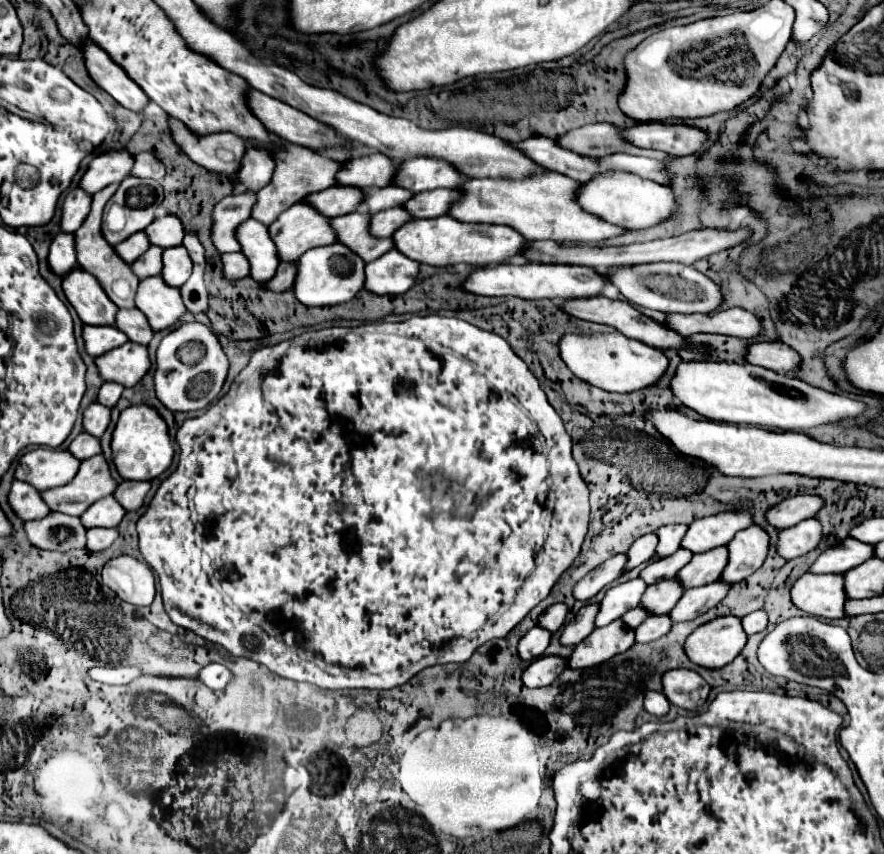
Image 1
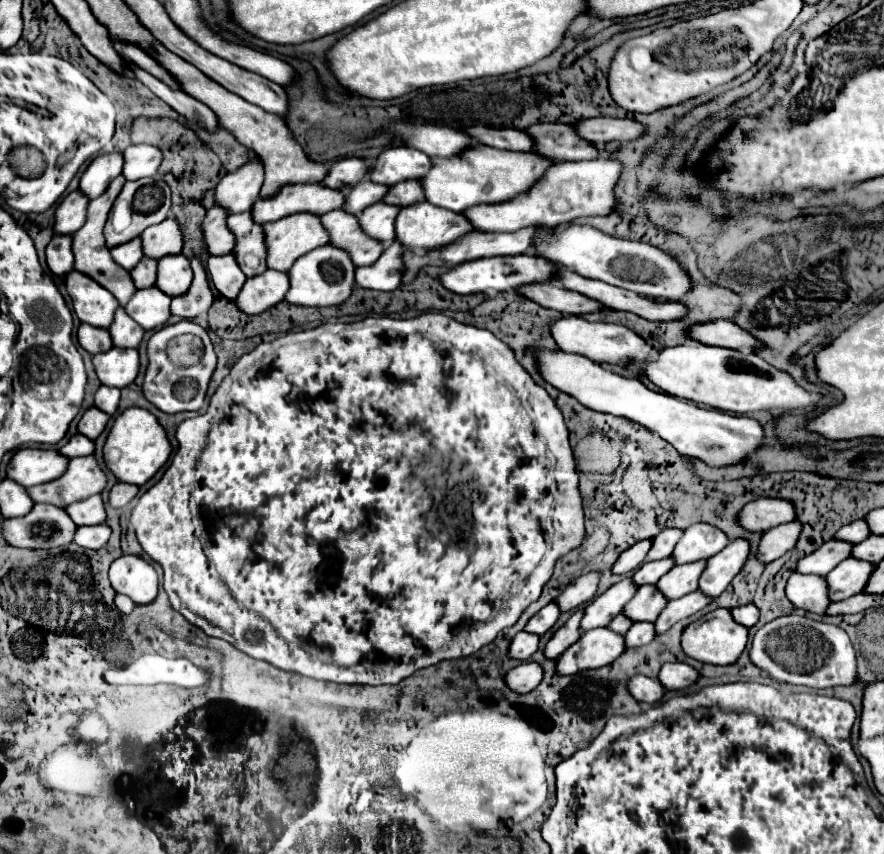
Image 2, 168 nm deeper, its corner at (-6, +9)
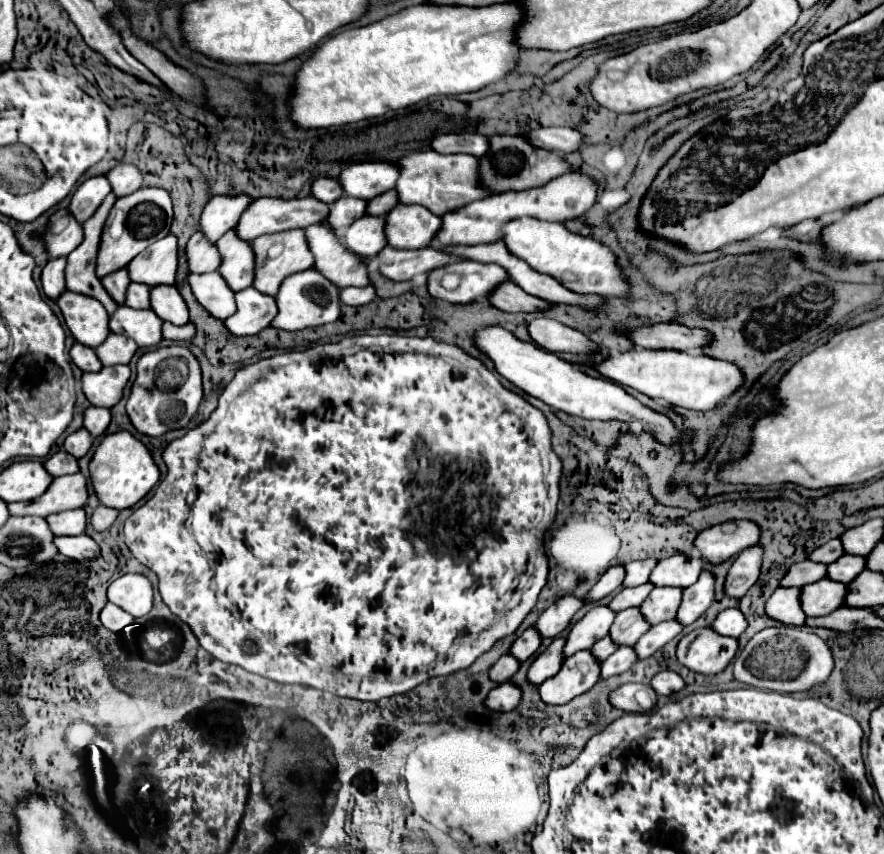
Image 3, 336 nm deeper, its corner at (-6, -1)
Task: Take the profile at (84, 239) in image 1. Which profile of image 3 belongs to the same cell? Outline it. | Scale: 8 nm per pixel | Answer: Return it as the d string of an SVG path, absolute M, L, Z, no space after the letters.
M108 194L104 198L104 202L98 206L98 210L82 224L84 228L84 240L82 244L68 254L68 264L66 264L66 288L70 292L76 294L84 294L90 298L96 298L98 302L102 302L102 306L106 308L108 314L114 314L114 310L118 308L116 302L112 302L112 298L108 298L108 294L104 294L104 288L100 286L100 280L96 278L96 254L98 254L98 246L100 246L100 234L106 222L106 216L110 212L110 208L114 206L116 196Z

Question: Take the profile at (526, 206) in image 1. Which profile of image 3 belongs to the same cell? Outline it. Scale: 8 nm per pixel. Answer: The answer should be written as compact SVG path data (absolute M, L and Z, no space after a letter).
M434 150L410 152L400 160L396 160L400 176L396 180L394 190L398 192L402 204L420 204L426 206L432 214L442 216L452 208L460 208L468 202L488 196L488 190L484 190L476 180L476 162L478 158L470 154L444 156L444 154L436 154Z

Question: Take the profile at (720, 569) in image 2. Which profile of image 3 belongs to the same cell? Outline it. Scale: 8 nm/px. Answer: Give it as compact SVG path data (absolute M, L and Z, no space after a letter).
M702 572L696 584L684 588L676 622L680 622L682 626L692 624L696 618L700 618L706 612L712 600L714 600L714 576L710 572Z

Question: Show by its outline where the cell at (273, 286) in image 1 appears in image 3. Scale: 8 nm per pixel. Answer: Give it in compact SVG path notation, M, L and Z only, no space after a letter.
M252 288L240 290L240 292L234 294L234 298L236 298L238 310L236 310L236 314L232 314L230 318L224 320L224 326L226 326L234 336L254 336L254 334L258 334L260 330L264 330L264 328L272 322L272 318L276 316L276 300L274 300L274 298L268 298L266 294L260 294L258 290L252 290Z

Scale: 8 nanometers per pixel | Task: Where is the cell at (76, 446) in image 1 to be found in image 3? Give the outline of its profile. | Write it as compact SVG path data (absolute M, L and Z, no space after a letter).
M60 450L44 462L44 468L54 478L64 476L64 474L74 474L74 472L78 472L78 460L72 458L70 454L66 454L64 450Z

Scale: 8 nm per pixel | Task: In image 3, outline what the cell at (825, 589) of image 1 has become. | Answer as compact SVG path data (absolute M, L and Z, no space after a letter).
M776 588L774 594L766 600L764 612L768 618L778 620L790 626L802 626L806 616L800 610L800 588Z

